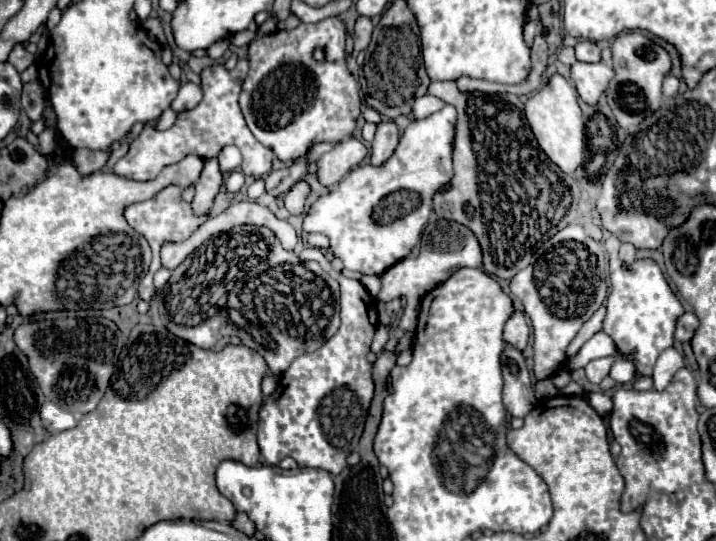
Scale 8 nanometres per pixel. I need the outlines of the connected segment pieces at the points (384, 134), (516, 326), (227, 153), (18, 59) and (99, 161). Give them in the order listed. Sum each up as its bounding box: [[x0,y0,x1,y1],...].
[[370,123,400,165],[504,309,530,351],[218,145,242,175],[8,43,36,73],[72,149,110,177]]

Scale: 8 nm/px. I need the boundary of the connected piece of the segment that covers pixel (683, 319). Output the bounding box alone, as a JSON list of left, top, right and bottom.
[674,313,698,341]

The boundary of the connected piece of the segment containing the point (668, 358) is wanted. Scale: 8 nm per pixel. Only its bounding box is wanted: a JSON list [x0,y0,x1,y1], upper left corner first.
[652,347,684,391]

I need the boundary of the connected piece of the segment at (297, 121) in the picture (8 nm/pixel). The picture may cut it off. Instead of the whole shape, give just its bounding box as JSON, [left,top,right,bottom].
[240,17,362,161]

